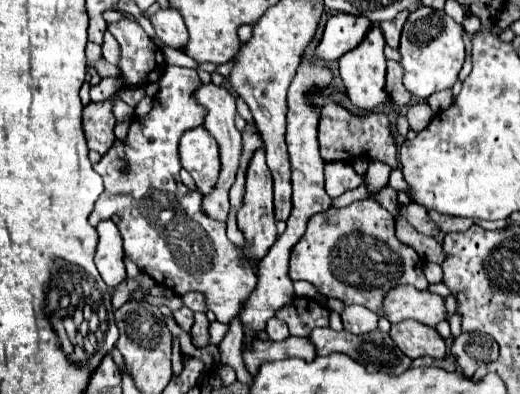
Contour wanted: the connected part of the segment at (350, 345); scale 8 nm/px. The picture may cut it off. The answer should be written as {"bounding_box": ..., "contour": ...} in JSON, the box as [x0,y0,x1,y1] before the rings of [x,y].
{"bounding_box":[307,328,411,374],"contour":[[[315,328],[309,336],[307,336],[309,342],[313,342],[315,346],[315,352],[317,356],[327,356],[327,354],[333,354],[333,352],[343,352],[343,354],[349,354],[353,360],[357,360],[359,364],[363,364],[369,372],[389,372],[389,374],[401,374],[405,372],[407,368],[411,368],[411,358],[407,358],[397,346],[395,342],[391,342],[391,336],[381,332],[381,330],[373,330],[369,334],[363,334],[363,336],[357,336],[357,334],[351,334],[347,330],[333,330],[333,328]]]}

